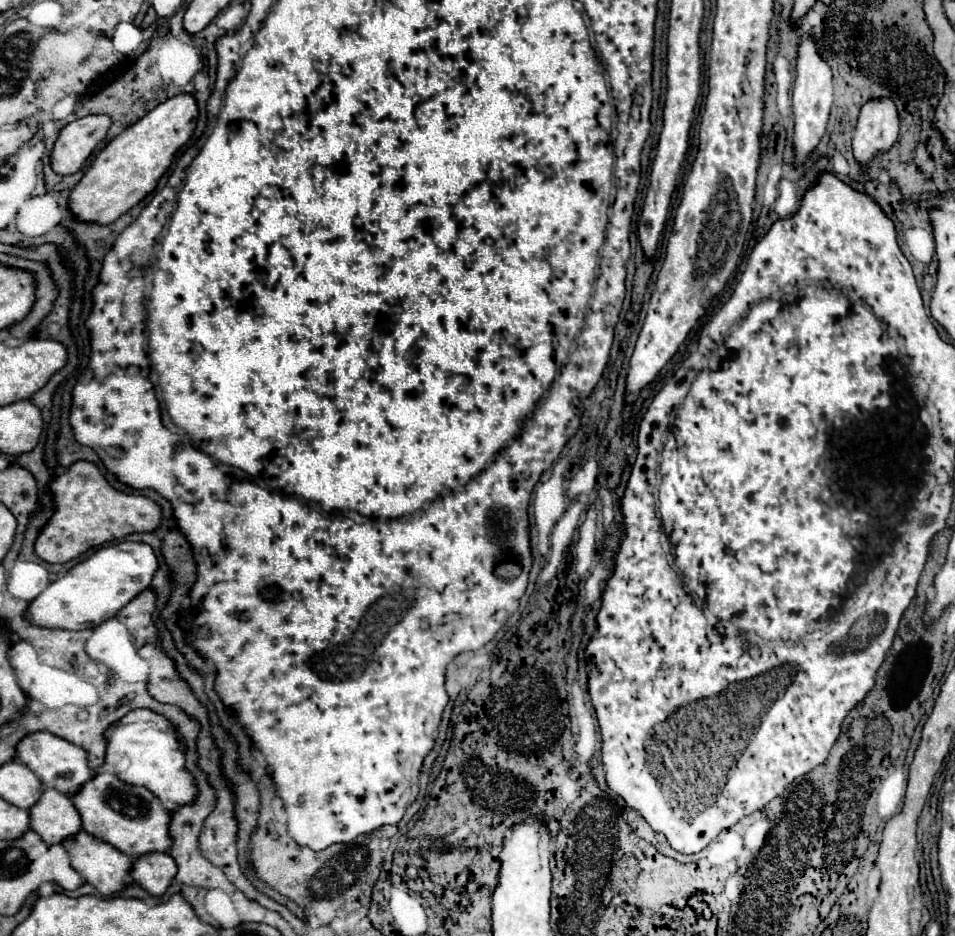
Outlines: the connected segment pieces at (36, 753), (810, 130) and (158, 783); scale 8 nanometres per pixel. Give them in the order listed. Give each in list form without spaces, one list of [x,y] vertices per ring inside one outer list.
[[[50,732],[26,734],[16,744],[16,760],[20,760],[32,772],[36,772],[40,782],[48,784],[48,788],[54,788],[54,790],[64,792],[64,794],[78,792],[78,788],[92,778],[92,770],[88,768],[88,762],[86,762],[86,752],[82,748],[50,734]]]
[[[806,36],[798,42],[798,58],[796,58],[796,82],[794,82],[794,150],[796,150],[796,164],[802,164],[806,156],[814,150],[818,140],[822,138],[828,122],[832,106],[832,70],[828,68],[828,62],[824,56],[820,56],[820,50],[816,48],[814,36]]]
[[[130,710],[116,724],[112,724],[112,728],[108,728],[106,764],[112,764],[116,768],[120,780],[148,788],[164,804],[190,804],[196,796],[192,776],[184,768],[184,756],[174,736],[174,726],[164,716],[152,710]]]

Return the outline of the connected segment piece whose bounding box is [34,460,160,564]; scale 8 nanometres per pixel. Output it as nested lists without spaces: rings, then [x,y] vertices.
[[[74,462],[64,474],[60,474],[56,480],[50,482],[50,494],[54,500],[54,514],[46,522],[46,526],[40,530],[36,544],[34,544],[34,554],[42,558],[44,562],[68,562],[72,558],[78,558],[80,554],[88,552],[90,548],[102,546],[110,540],[124,538],[134,532],[152,532],[160,526],[160,508],[146,496],[134,496],[134,494],[124,494],[114,490],[106,478],[100,474],[100,470],[92,462]]]

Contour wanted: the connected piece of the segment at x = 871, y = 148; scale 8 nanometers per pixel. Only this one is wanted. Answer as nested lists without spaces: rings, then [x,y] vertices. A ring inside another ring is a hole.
[[[868,100],[860,110],[852,142],[856,160],[866,164],[874,156],[886,152],[896,142],[898,128],[900,118],[892,100]]]

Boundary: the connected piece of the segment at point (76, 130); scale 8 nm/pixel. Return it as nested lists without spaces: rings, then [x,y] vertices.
[[[104,114],[84,116],[66,124],[54,148],[50,152],[50,166],[56,174],[74,174],[78,172],[98,142],[106,136],[110,128],[110,118]]]

